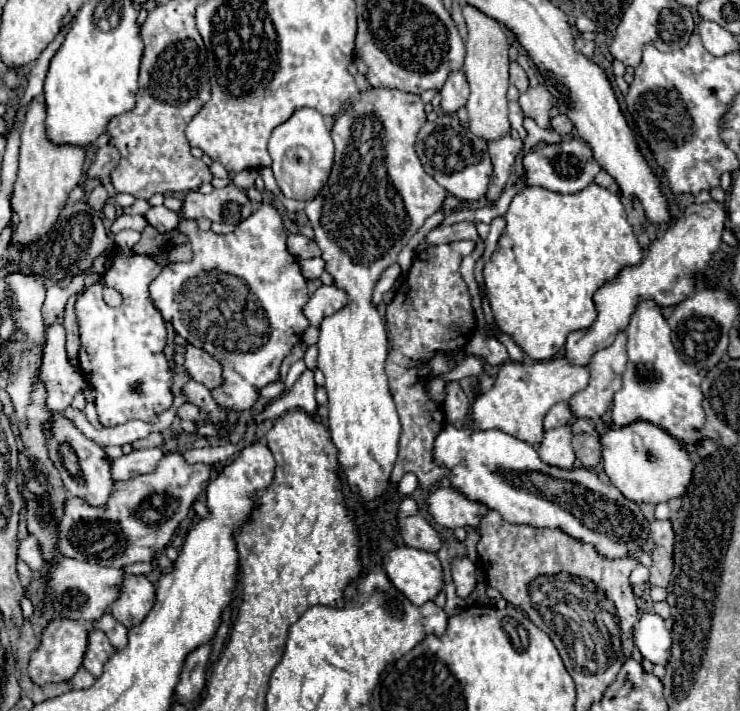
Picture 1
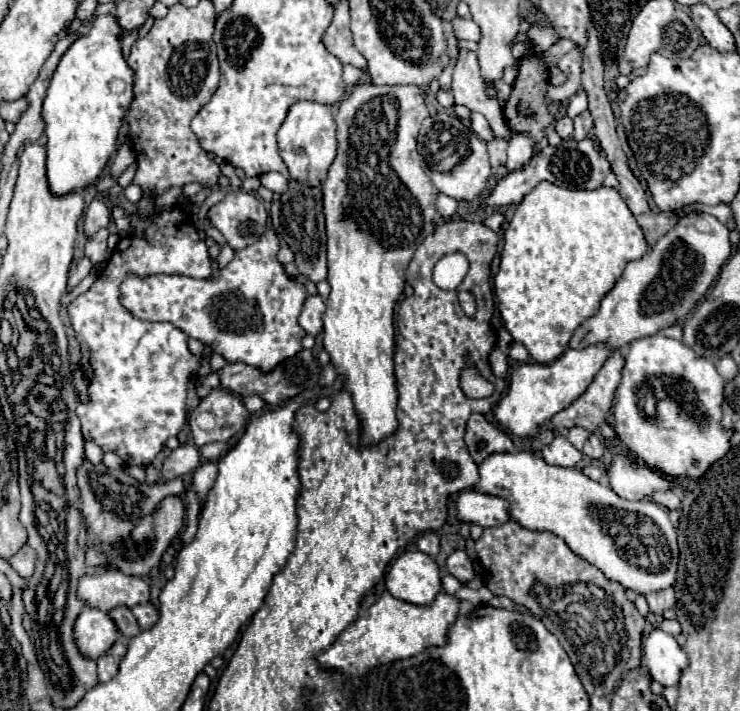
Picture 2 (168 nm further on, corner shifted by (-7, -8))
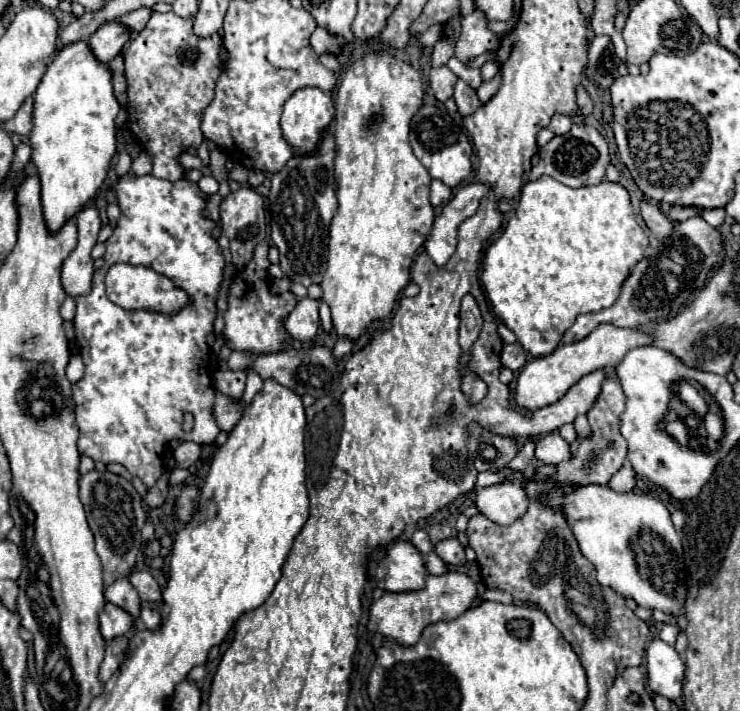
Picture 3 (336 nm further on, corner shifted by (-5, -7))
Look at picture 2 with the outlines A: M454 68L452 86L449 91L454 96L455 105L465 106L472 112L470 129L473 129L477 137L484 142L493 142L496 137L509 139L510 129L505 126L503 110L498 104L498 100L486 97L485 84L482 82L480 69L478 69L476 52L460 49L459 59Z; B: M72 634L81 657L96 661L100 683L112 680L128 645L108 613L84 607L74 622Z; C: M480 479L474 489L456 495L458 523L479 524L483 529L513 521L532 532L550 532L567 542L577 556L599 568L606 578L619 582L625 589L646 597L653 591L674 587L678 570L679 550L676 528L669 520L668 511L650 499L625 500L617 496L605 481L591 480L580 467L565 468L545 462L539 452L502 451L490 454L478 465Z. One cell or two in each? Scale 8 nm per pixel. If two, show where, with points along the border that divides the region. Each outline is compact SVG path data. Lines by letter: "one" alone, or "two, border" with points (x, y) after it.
A: two, border (472, 112), (479, 112), (488, 121), (496, 136)
B: two, border (120, 638), (107, 650), (96, 661)
C: two, border (474, 490), (501, 497), (507, 503), (507, 513), (510, 520)

